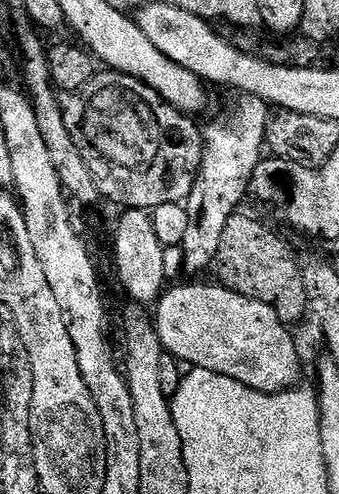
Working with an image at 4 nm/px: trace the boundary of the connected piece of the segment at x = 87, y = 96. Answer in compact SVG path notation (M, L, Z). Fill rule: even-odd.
M115 71L97 72L86 88L65 96L62 104L66 129L70 131L78 151L82 151L82 159L86 159L86 167L90 167L105 202L113 201L124 209L151 211L166 203L179 205L188 200L200 176L205 138L191 116L178 112L173 105L167 105L146 83Z

